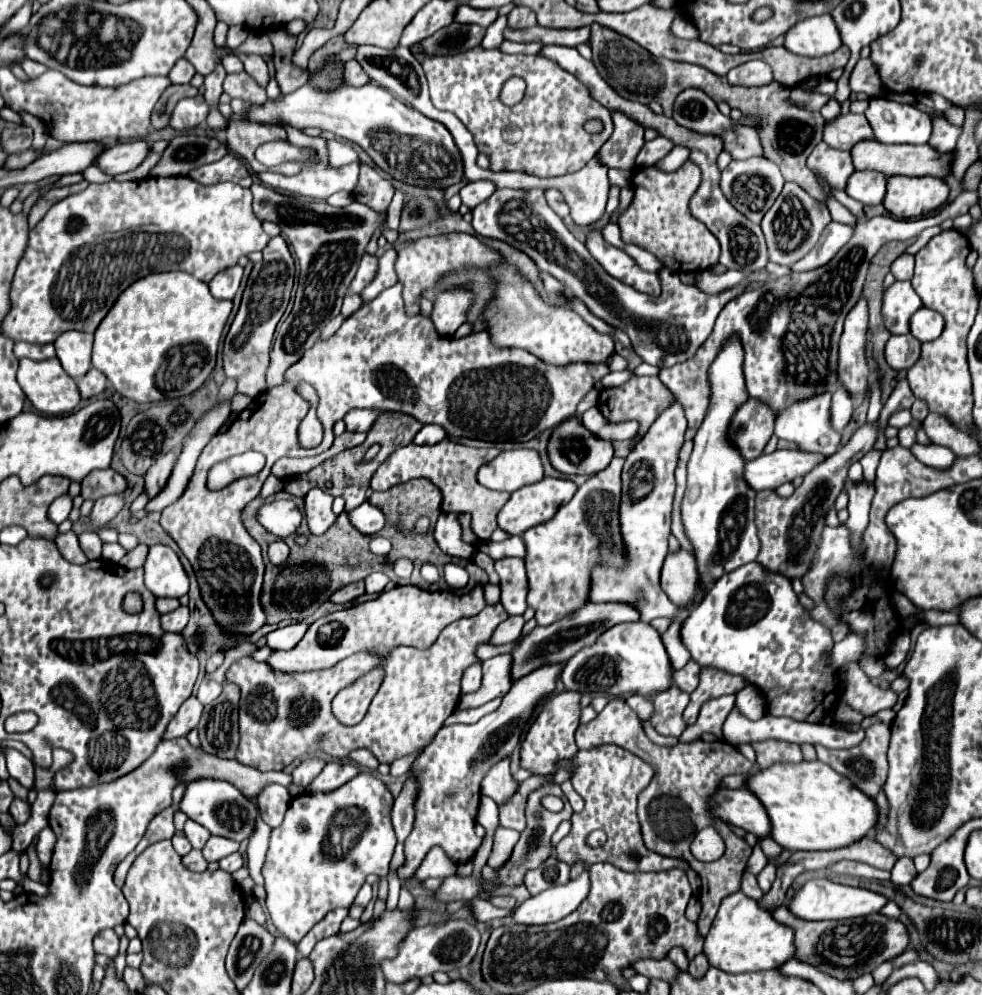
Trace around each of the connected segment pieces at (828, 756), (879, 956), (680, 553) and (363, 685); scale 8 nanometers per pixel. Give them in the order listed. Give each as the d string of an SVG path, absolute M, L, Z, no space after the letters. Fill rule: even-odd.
M874 723L866 729L866 737L856 747L834 751L834 749L826 749L822 745L816 745L816 751L818 751L818 759L822 763L830 765L834 771L848 777L870 799L876 799L878 793L884 791L884 783L886 783L886 777L888 777L888 757L886 757L888 743L890 743L890 725Z
M786 905L774 911L774 919L794 929L796 935L796 959L802 963L812 963L820 967L826 975L836 979L858 979L860 975L872 973L884 961L892 961L908 947L908 933L900 921L892 921L880 913L872 913L868 917L844 919L844 921L804 921L794 917Z
M678 549L676 553L666 555L662 565L662 589L668 599L678 607L692 603L692 597L696 599L696 603L702 601L704 593L700 591L696 563L690 551Z
M372 669L352 685L340 690L331 707L336 719L344 725L356 725L368 711L370 701L382 683L382 669Z

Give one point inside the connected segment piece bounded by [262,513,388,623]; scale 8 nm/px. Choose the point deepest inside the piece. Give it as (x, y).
(313, 572)

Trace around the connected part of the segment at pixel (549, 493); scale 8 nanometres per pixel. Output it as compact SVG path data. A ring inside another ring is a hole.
M544 477L536 485L526 485L526 487L514 491L510 495L510 499L506 501L506 505L500 509L500 513L498 513L498 527L504 529L508 535L522 535L526 529L552 519L554 513L562 505L566 505L572 499L574 493L576 493L576 485L572 481L568 481L568 479Z

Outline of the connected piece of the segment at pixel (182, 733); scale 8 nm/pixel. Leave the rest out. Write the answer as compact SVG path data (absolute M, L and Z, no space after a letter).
M192 695L182 707L180 711L174 715L174 719L168 723L166 731L164 731L164 739L178 739L178 737L186 737L200 721L202 715L202 705L200 701Z

